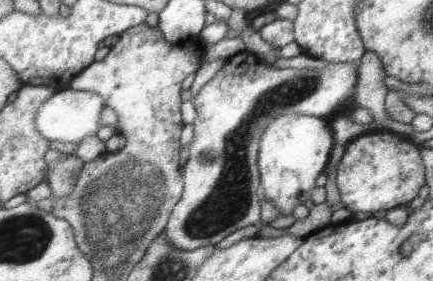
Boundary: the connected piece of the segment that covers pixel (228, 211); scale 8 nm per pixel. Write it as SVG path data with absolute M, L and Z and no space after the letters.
M243 51L233 55L233 59L217 73L217 77L205 85L205 89L193 99L199 119L195 121L195 143L191 149L191 159L185 171L185 197L175 207L169 225L165 227L163 237L169 239L171 247L177 251L195 251L201 247L217 245L231 233L249 227L261 225L261 201L265 189L261 187L259 173L259 145L263 127L267 127L275 117L285 113L303 113L313 117L327 117L333 111L349 105L355 99L357 85L357 63L327 61L323 67L293 67L293 69L275 69L269 63L261 61L257 55Z

